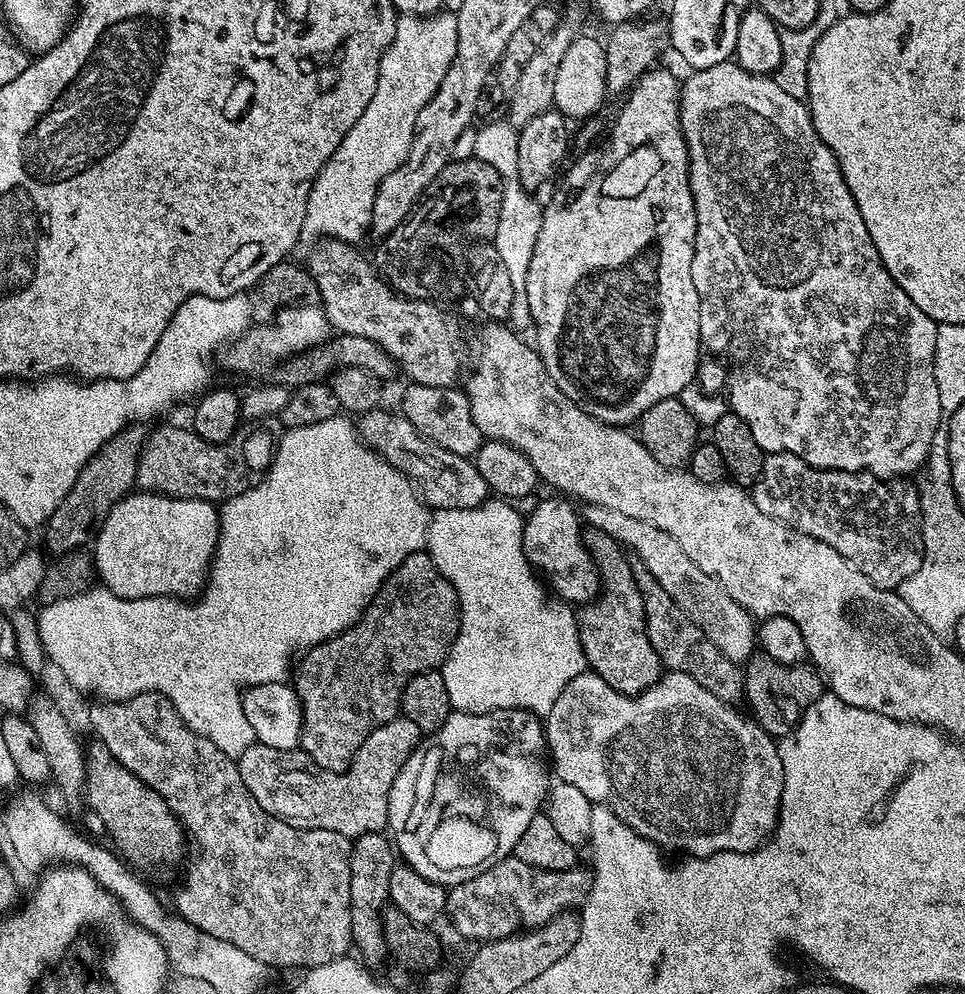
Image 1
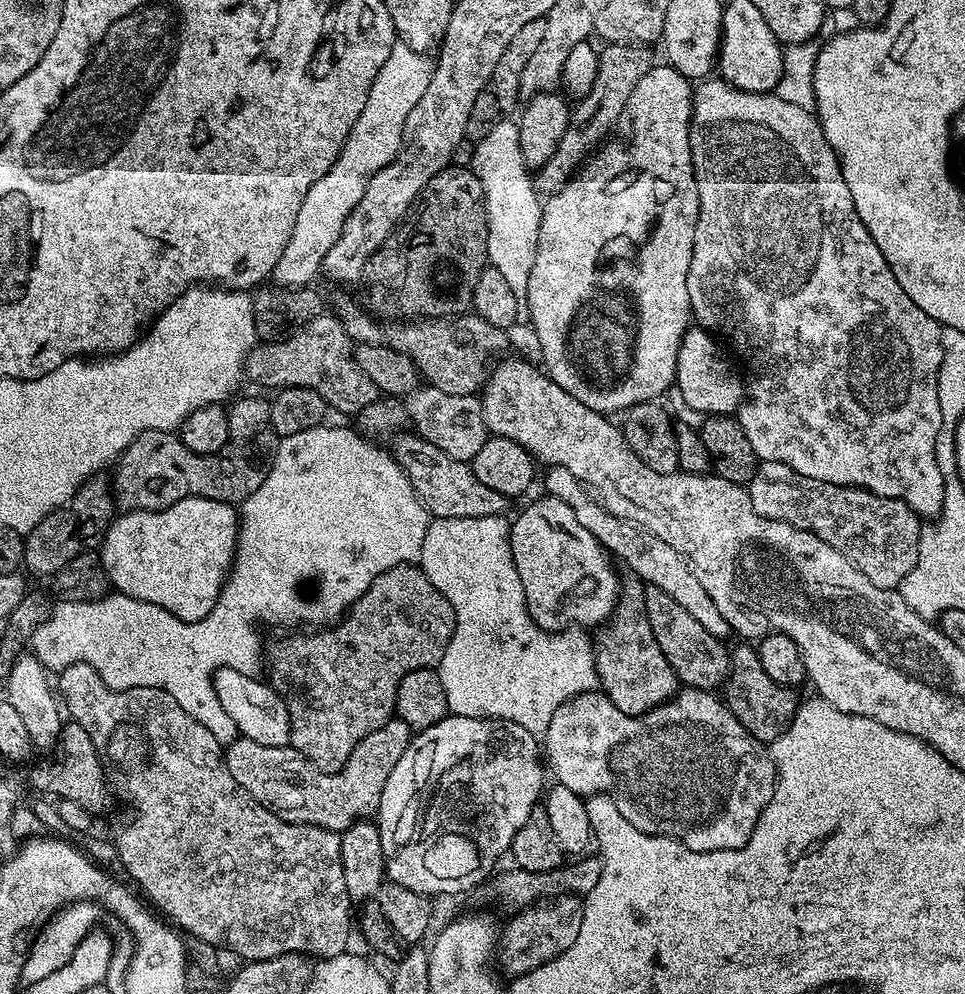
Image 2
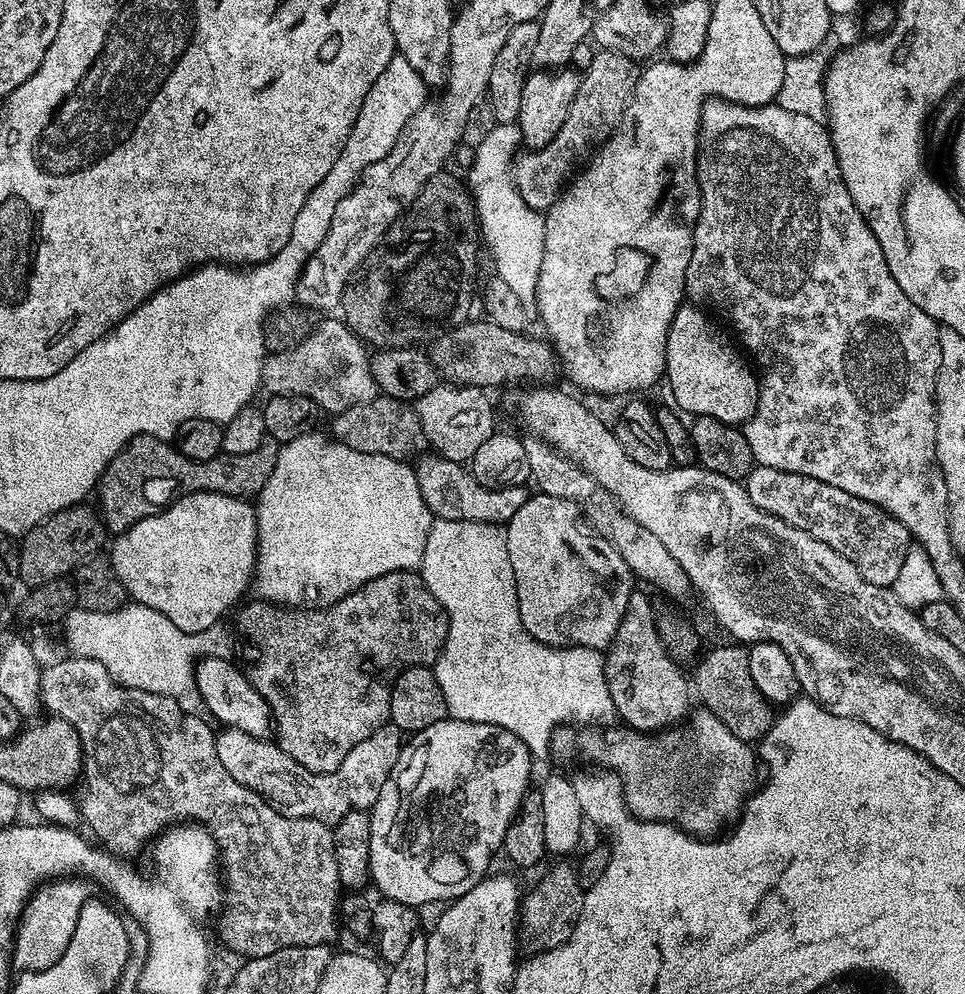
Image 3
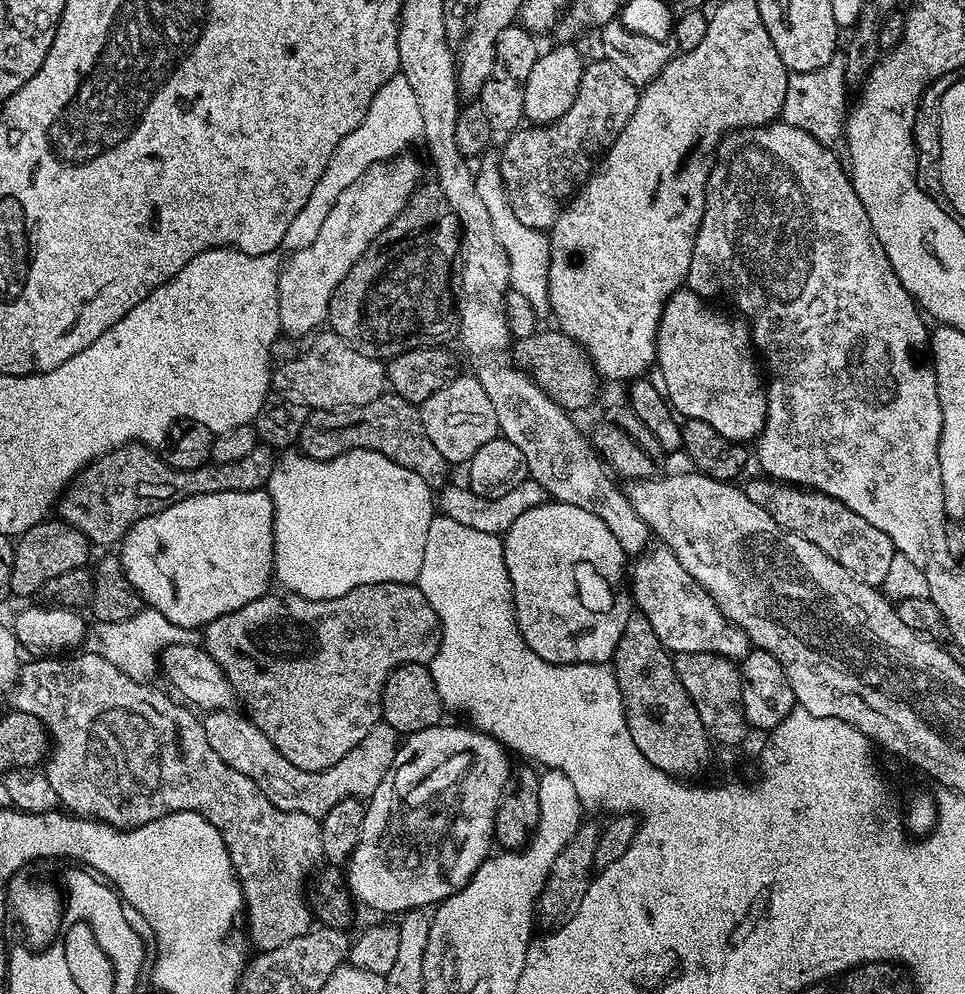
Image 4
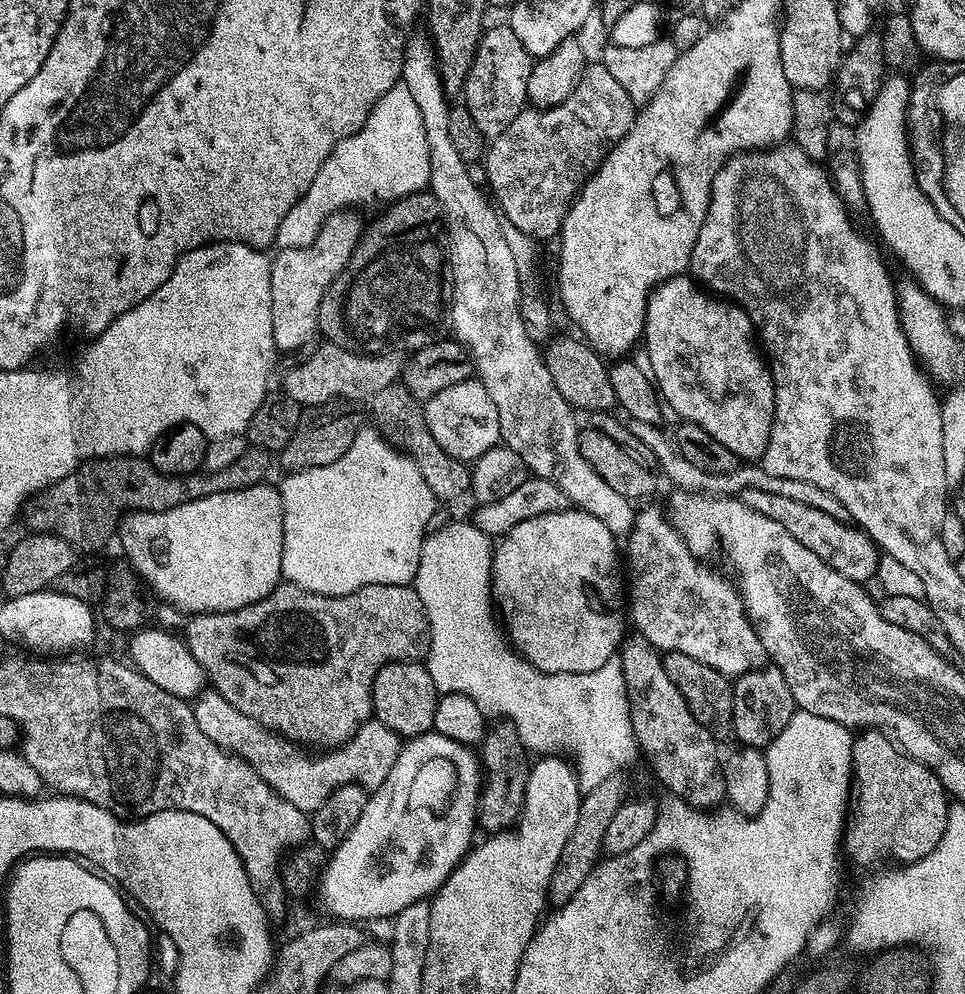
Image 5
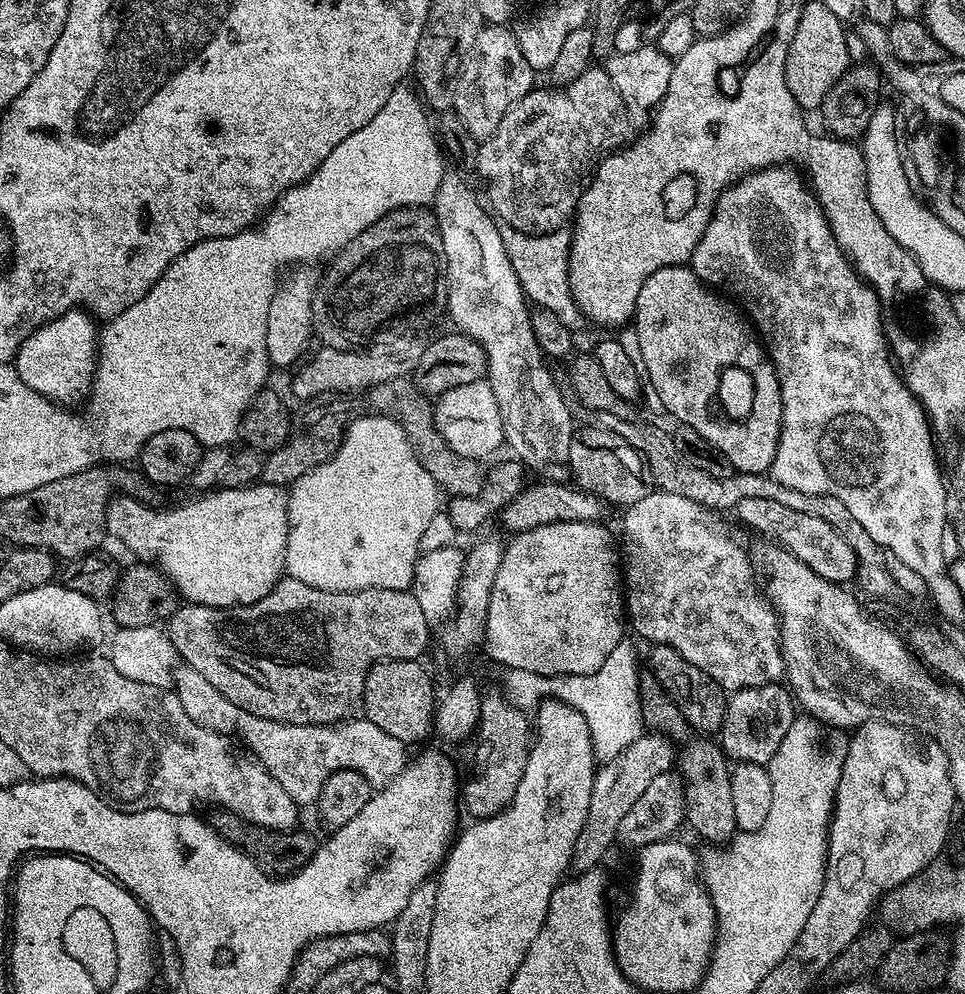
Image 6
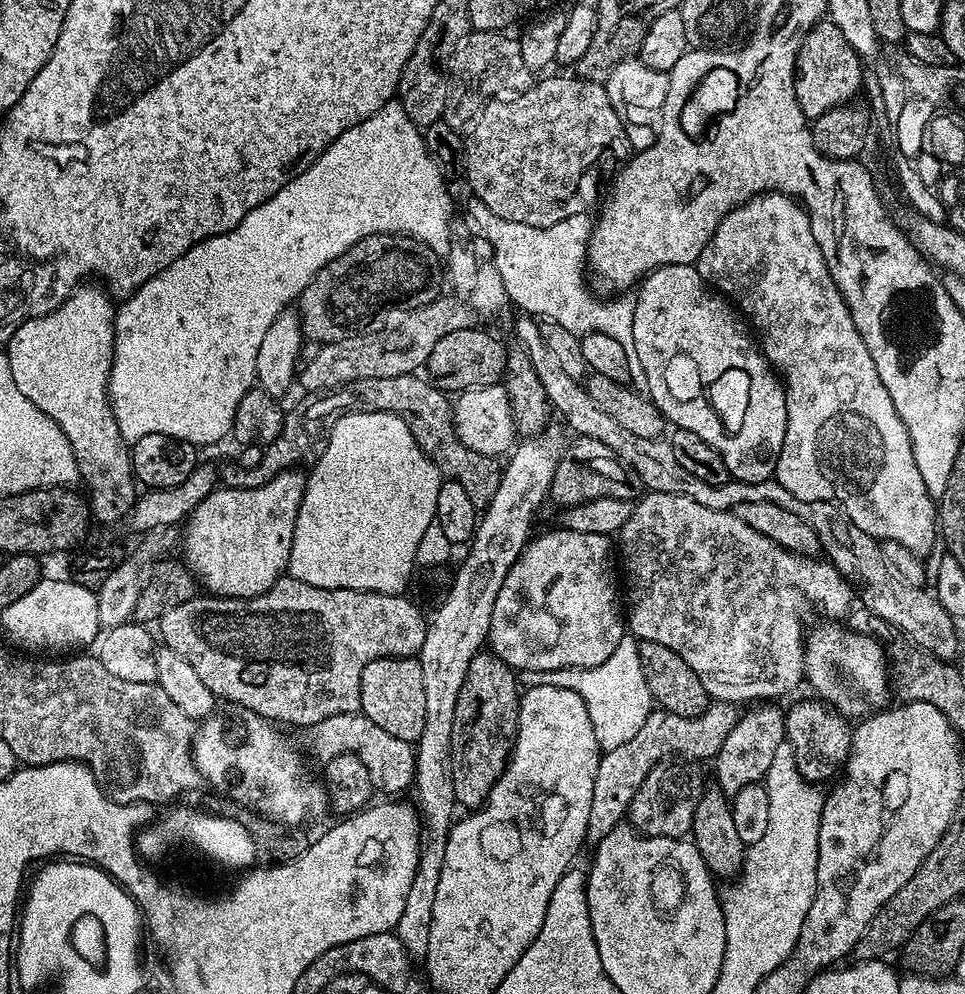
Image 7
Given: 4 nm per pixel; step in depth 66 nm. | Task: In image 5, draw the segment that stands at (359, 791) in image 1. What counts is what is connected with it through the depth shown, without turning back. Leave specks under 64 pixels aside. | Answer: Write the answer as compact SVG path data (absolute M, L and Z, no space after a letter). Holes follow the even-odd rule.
M205 690L195 697L192 713L198 722L198 730L202 730L210 742L242 758L282 799L309 814L317 812L322 802L326 802L326 798L330 798L330 794L344 784L360 784L366 790L380 788L390 770L394 770L394 762L402 747L401 737L390 730L390 726L373 718L335 750L313 754L254 722L254 718L246 718L242 710L230 706L230 702L214 690Z

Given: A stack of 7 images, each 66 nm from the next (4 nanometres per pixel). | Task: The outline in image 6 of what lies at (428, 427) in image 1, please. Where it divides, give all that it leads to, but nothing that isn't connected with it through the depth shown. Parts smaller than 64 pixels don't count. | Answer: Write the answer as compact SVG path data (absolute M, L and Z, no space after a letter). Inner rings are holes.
M487 379L466 382L466 386L454 386L454 390L446 390L446 394L435 397L434 411L438 430L442 438L446 438L454 454L462 454L462 458L483 461L484 456L492 456L502 448L504 444L502 410L498 410L498 401L494 398L494 390L490 390Z

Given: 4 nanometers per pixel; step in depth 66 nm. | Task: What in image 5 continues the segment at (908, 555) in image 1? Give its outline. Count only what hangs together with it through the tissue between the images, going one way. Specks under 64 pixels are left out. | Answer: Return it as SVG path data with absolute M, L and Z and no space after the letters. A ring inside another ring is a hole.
M742 490L738 499L750 510L772 518L778 522L778 526L784 526L791 536L806 546L806 550L814 550L814 554L818 554L826 566L838 570L838 574L850 578L855 584L867 585L868 579L877 575L882 553L872 537L859 527L834 518L822 510L814 510L814 506L802 506L802 502L793 502L779 494L766 494L766 490Z

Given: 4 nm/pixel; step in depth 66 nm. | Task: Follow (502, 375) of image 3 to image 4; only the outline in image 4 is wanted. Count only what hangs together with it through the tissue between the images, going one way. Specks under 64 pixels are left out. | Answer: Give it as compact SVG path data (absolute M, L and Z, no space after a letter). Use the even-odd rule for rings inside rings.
M537 330L530 338L515 341L514 363L516 367L523 368L534 383L569 414L576 414L579 408L590 407L596 400L596 387L602 384L592 359L584 353L584 347L559 330Z

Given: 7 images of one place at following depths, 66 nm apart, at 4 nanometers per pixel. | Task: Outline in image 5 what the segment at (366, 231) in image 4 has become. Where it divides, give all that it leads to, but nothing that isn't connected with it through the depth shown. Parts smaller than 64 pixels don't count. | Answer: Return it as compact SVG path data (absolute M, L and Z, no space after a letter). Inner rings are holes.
M337 214L328 219L322 227L318 238L310 246L301 248L280 248L277 256L271 257L272 269L270 270L270 323L274 325L274 342L277 353L296 352L299 348L307 349L312 335L317 335L320 323L318 322L318 306L334 278L350 262L354 250L358 246L362 235L362 223L356 214Z

